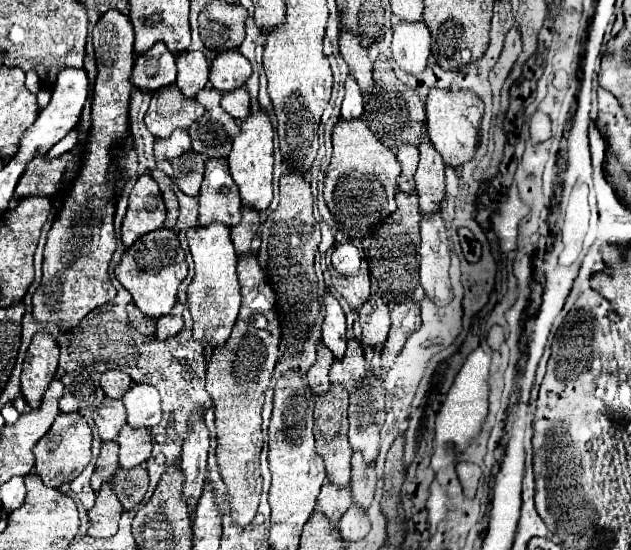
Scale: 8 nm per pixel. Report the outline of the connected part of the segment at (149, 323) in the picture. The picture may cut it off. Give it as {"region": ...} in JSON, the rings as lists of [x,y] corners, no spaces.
{"region":[[[129,304],[129,306],[127,306],[127,314],[129,314],[131,324],[133,324],[141,334],[147,334],[147,336],[153,336],[153,334],[155,334],[155,318],[145,316],[141,310],[137,310],[135,304]]]}

